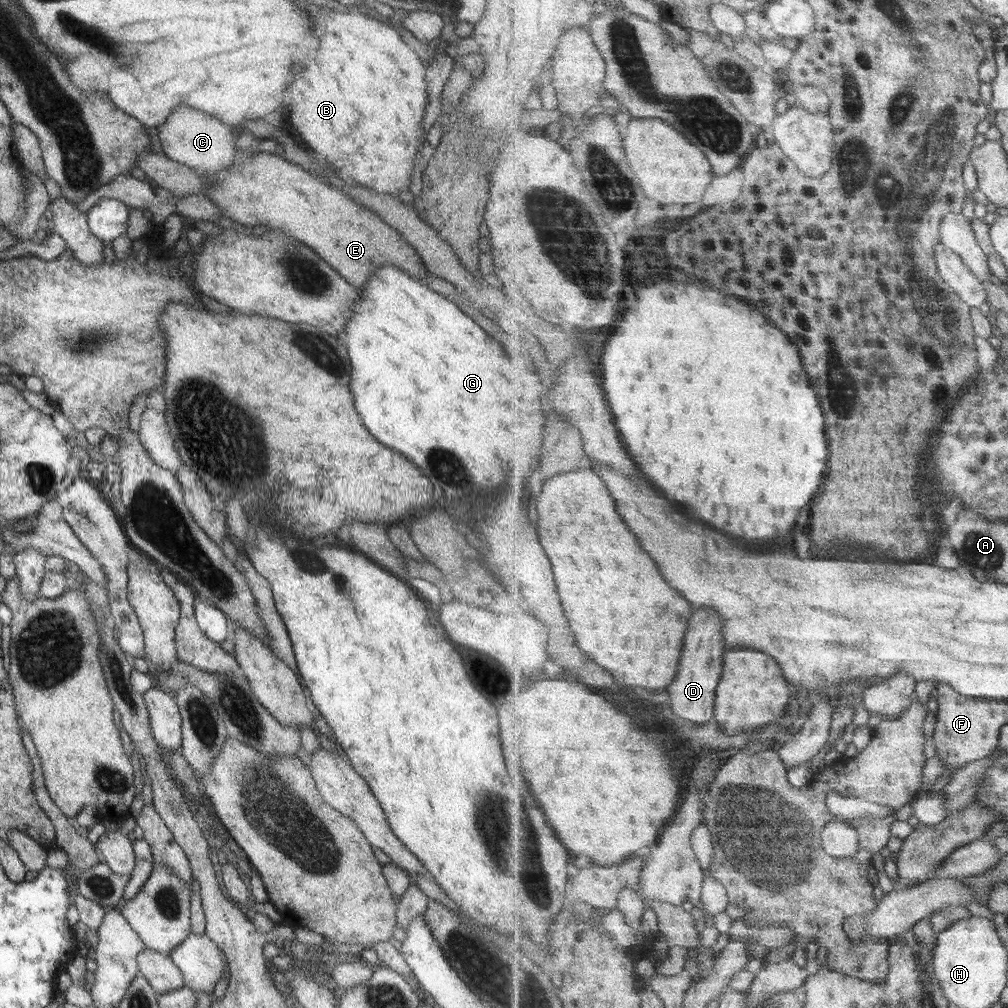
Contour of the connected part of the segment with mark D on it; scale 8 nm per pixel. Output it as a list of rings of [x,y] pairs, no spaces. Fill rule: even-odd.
[[[697,610],[693,614],[693,620],[689,624],[689,636],[685,636],[685,652],[683,652],[676,679],[667,688],[672,712],[675,712],[675,715],[683,720],[691,720],[693,724],[705,724],[715,720],[716,690],[721,682],[724,671],[724,655],[727,652],[724,644],[724,622],[722,620],[719,612]]]

